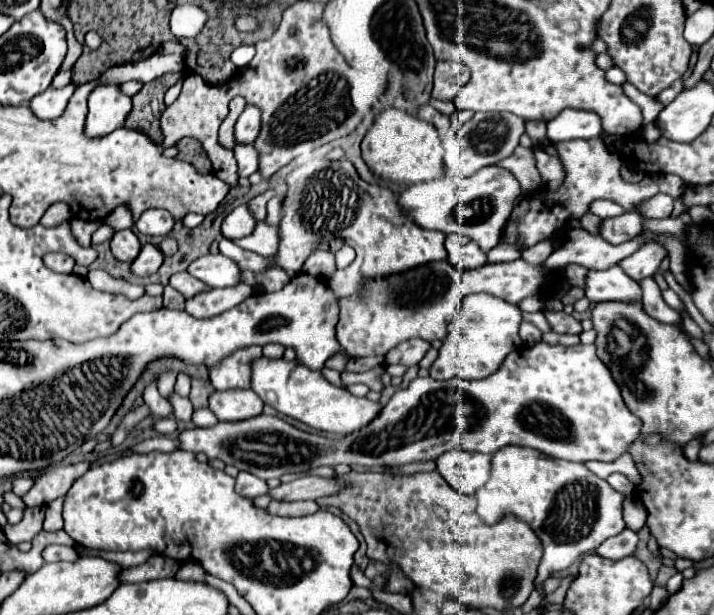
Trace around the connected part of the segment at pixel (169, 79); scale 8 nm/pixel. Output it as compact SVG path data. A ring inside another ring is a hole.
M176 72L170 76L162 76L162 80L154 80L150 84L144 84L138 94L132 96L132 112L126 118L126 128L142 130L154 144L162 144L162 132L158 114L164 112L164 94L170 88L170 84L178 82L184 72Z

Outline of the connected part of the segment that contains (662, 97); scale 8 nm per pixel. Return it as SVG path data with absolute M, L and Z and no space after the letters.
M678 80L678 82L674 82L670 88L666 88L662 94L658 94L658 96L656 96L656 98L658 98L658 102L666 106L668 102L672 102L672 100L682 92L682 86L684 86L684 84L682 84L680 80Z

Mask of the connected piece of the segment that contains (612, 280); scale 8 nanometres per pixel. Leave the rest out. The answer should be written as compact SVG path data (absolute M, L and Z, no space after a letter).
M610 266L606 270L588 270L586 274L586 286L584 286L586 298L594 302L602 300L640 300L642 290L638 282L630 280L620 266Z

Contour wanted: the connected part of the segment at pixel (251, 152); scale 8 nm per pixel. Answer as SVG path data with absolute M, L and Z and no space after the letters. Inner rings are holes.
M238 144L236 146L236 160L238 160L238 176L248 178L258 170L258 154L252 144Z

